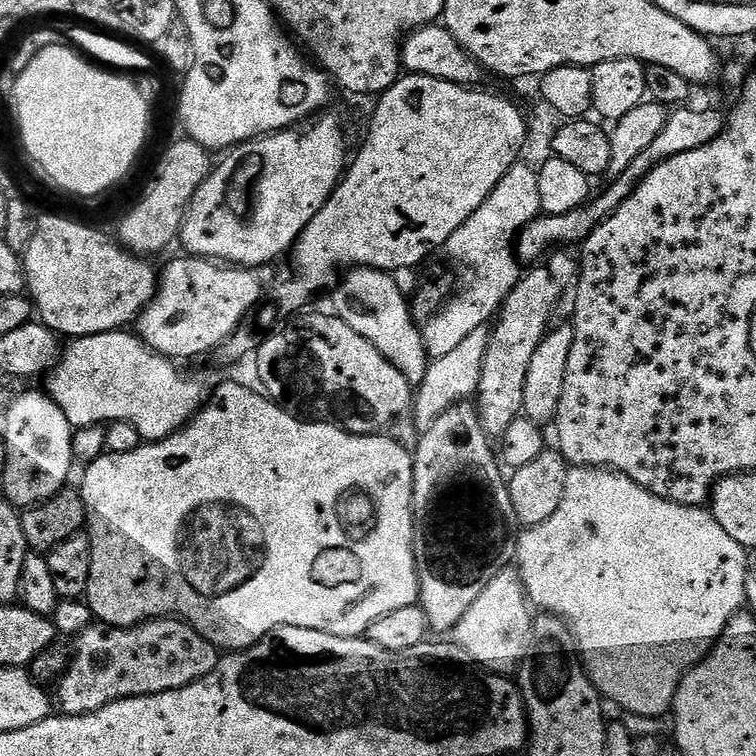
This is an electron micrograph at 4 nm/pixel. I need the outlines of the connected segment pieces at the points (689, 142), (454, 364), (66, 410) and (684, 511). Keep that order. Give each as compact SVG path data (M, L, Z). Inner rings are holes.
M687 106L677 107L669 115L666 126L662 126L662 134L658 134L658 138L654 138L654 142L650 142L650 146L646 146L646 150L642 150L642 154L638 154L638 158L634 158L634 162L630 162L630 166L626 166L626 170L621 176L615 177L611 181L612 185L601 196L593 195L587 204L583 204L581 208L570 210L570 214L554 214L537 218L522 228L520 235L516 238L517 257L524 262L527 260L532 260L528 262L539 262L549 255L550 250L559 249L561 246L572 246L568 244L579 245L606 217L614 214L614 210L618 210L618 206L622 206L622 202L626 202L626 198L630 198L632 191L642 183L646 174L650 174L650 170L654 170L654 166L658 166L663 160L669 160L678 154L686 154L690 150L698 150L702 146L714 142L714 138L718 138L723 132L725 123L726 116L723 111L720 113L720 110L713 110L702 113L694 112Z
M487 327L474 330L474 334L467 336L452 353L429 363L426 378L422 378L422 382L415 389L414 403L410 409L417 429L423 430L430 427L453 404L475 397L478 382L482 378L482 362L489 335Z
M128 330L77 336L63 345L56 363L47 373L46 392L62 410L62 414L66 414L73 430L107 426L121 420L130 422L130 426L138 430L141 441L164 440L184 427L201 408L205 407L210 396L210 384L208 388L207 382L202 377L187 376L180 368L183 367L169 357L151 352L139 335Z
M569 467L566 478L566 494L562 494L562 503L558 505L558 510L533 528L525 528L519 533L520 541L516 544L516 561L514 567L520 573L521 582L524 586L524 595L540 607L539 611L544 614L559 616L565 625L570 629L571 639L576 639L574 643L575 651L582 661L584 671L600 692L601 697L609 705L617 704L624 712L629 712L632 716L665 716L672 710L672 703L676 697L678 686L682 678L694 665L699 664L712 645L719 640L726 630L730 618L734 618L736 613L745 607L746 594L746 574L748 568L749 553L718 522L713 518L711 511L707 507L686 506L678 502L670 502L666 498L658 498L650 494L638 482L634 482L626 474L613 472L610 468L577 468Z

